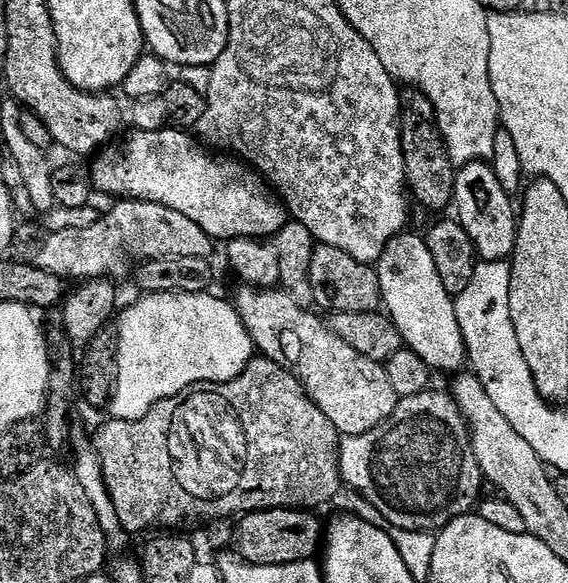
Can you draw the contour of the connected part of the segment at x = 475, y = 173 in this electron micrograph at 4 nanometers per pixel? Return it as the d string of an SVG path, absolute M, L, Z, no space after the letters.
M474 161L456 172L453 213L469 239L473 239L476 254L484 261L507 261L515 252L517 209L511 206L511 201L512 194L501 187L501 179L497 179L488 162Z

